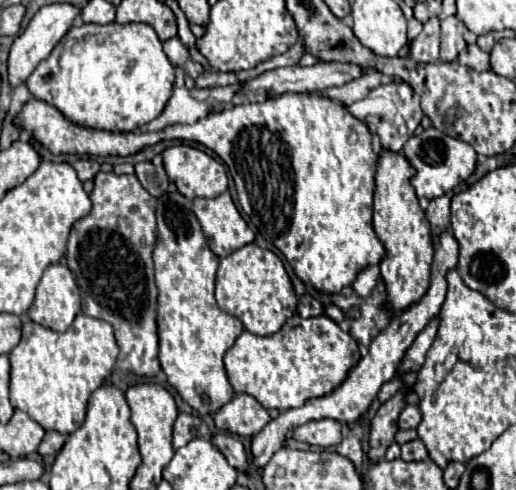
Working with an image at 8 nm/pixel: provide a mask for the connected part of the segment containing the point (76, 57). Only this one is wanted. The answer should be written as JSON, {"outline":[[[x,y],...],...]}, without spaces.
{"outline":[[[147,23],[75,25],[25,81],[35,99],[57,107],[69,121],[105,131],[133,131],[157,119],[175,85],[175,69]]]}

